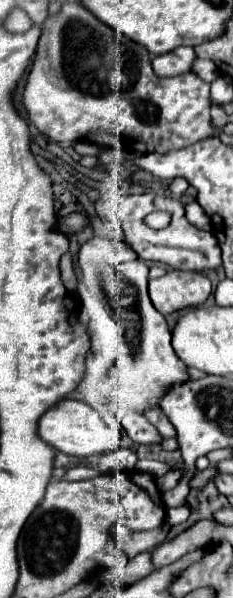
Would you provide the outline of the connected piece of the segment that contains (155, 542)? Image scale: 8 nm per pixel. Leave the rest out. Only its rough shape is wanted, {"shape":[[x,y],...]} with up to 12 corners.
{"shape":[[117,524],[113,540],[127,558],[165,542],[163,524],[147,532],[131,532]]}

